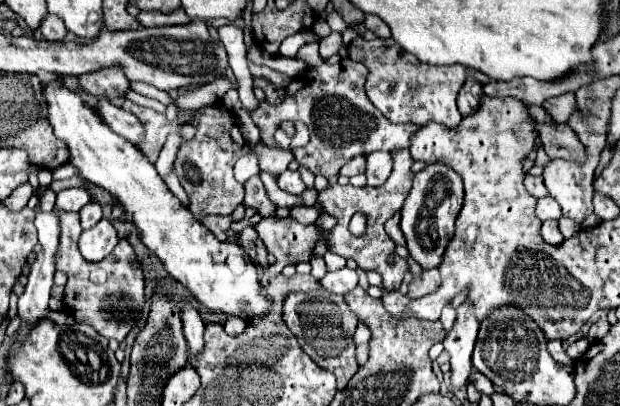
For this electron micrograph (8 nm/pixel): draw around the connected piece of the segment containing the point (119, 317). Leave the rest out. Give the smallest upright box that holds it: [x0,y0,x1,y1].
[57,214,149,342]

